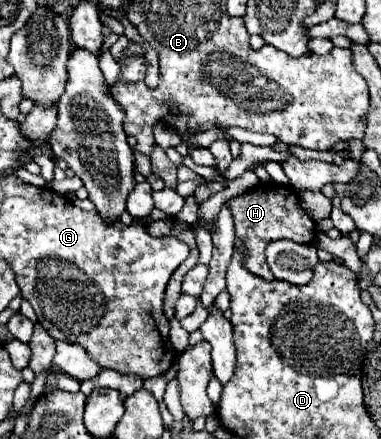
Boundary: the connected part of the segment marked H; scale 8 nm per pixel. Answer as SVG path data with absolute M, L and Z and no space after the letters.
M258 186L250 192L244 192L240 196L230 198L228 208L232 208L234 228L236 228L236 246L242 246L246 250L244 266L264 280L274 280L274 274L270 272L264 256L264 248L280 238L288 238L298 244L312 244L316 238L316 224L314 220L300 208L298 192L292 186L286 186L286 194L278 192L270 186Z

